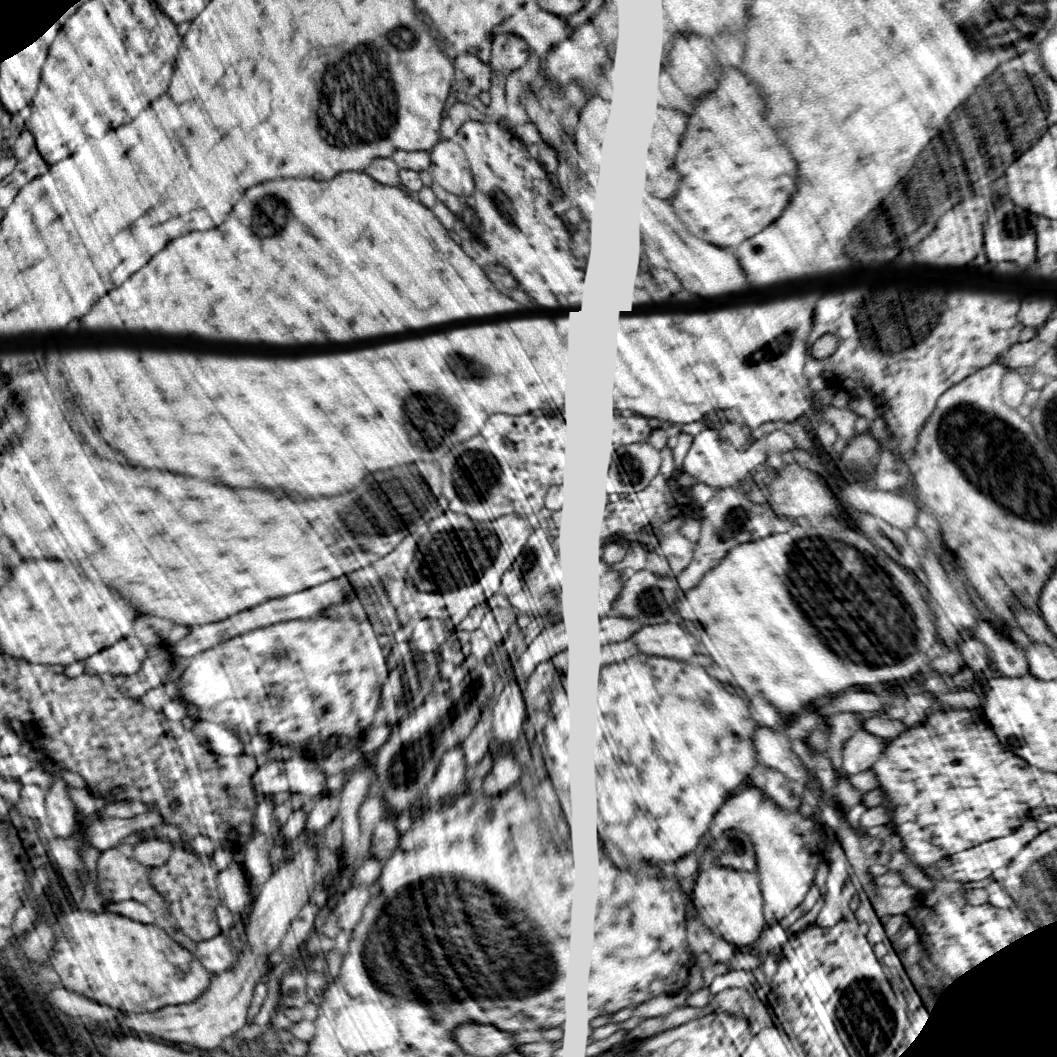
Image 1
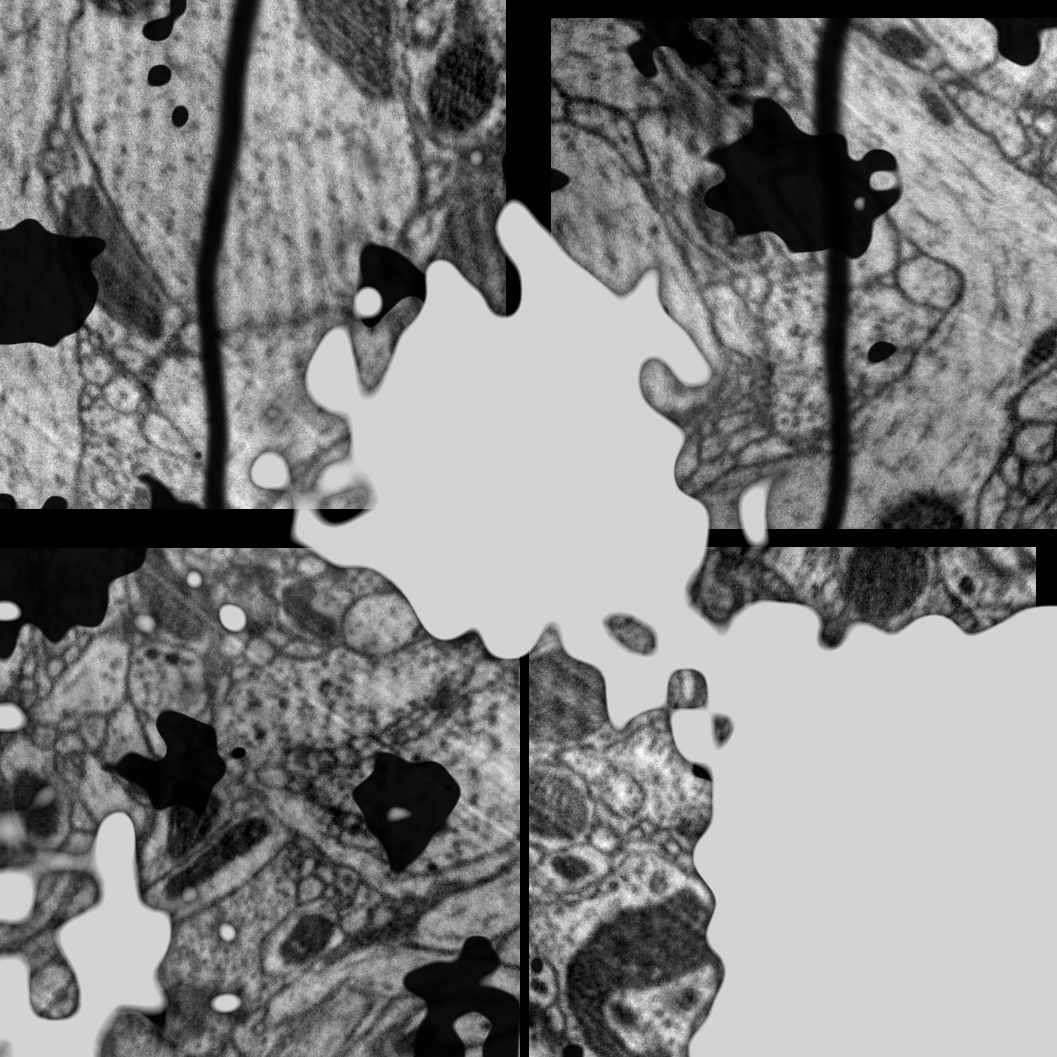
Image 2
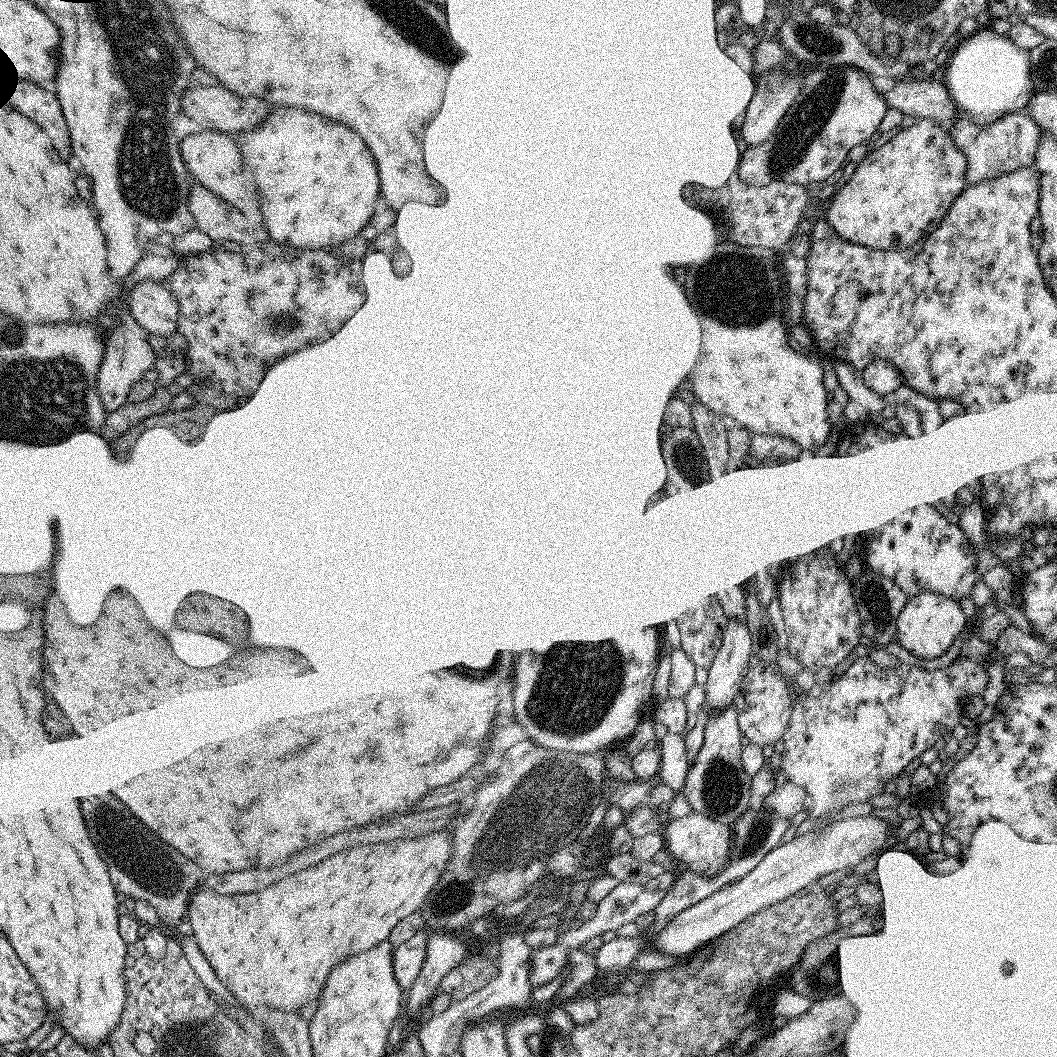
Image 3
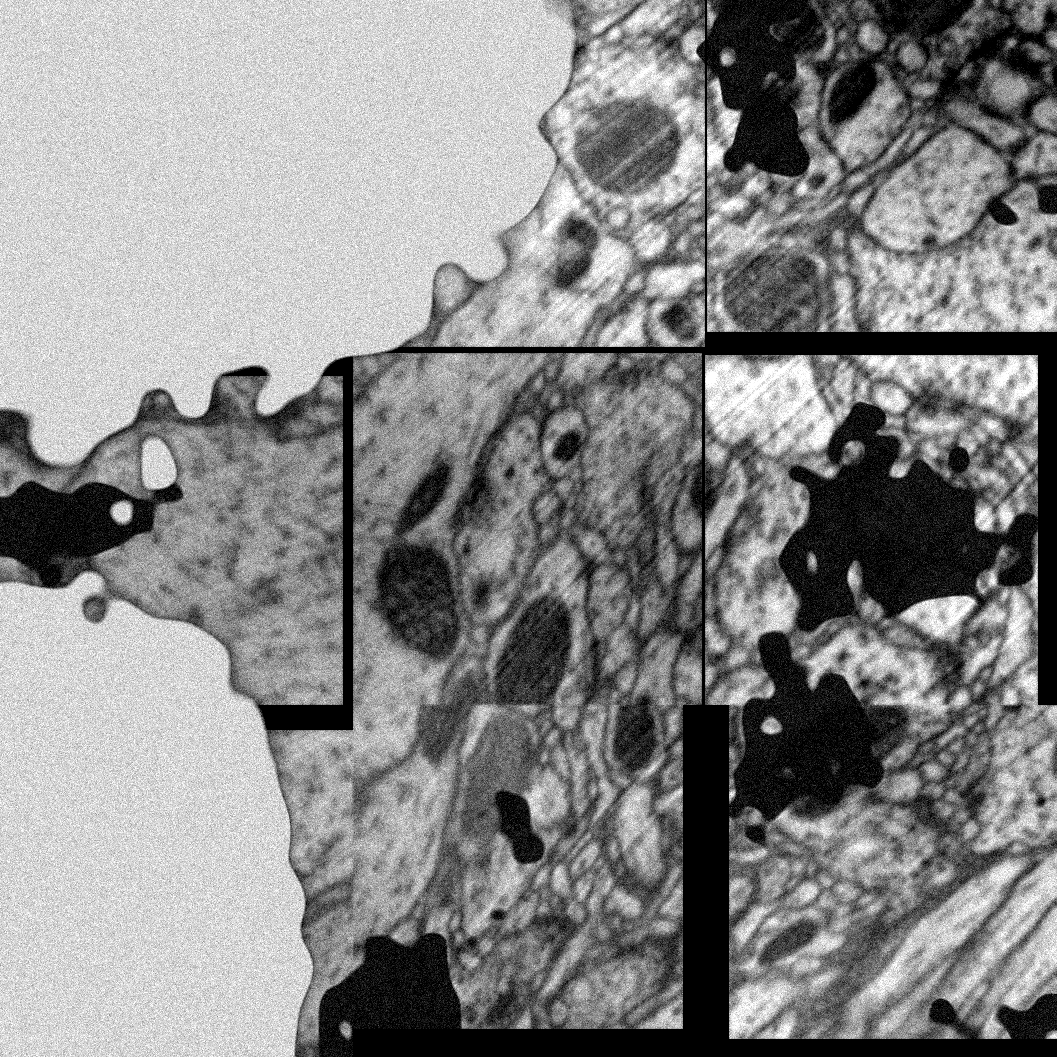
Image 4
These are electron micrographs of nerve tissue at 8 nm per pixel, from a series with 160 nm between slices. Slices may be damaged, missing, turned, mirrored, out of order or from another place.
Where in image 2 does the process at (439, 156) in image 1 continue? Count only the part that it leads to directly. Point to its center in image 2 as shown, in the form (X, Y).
(737, 331)

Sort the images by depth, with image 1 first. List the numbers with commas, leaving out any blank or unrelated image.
1, 4, 3, 2

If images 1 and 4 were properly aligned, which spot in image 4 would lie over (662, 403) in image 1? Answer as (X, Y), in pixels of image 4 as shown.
(511, 382)

